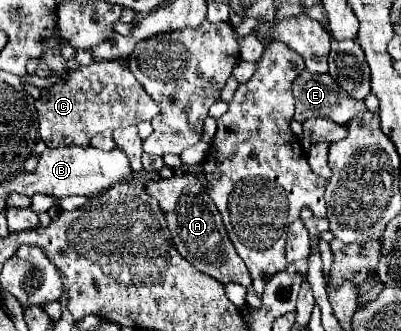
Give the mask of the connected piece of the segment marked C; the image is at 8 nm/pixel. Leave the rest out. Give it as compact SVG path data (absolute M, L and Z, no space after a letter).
M95 59L85 67L67 71L67 79L41 91L41 99L37 99L35 107L39 115L39 135L51 149L61 145L87 147L93 135L103 129L137 125L151 121L159 113L159 105L127 71L127 59L123 59L123 63L119 63L119 59L111 63L99 63Z

